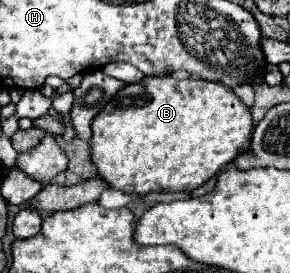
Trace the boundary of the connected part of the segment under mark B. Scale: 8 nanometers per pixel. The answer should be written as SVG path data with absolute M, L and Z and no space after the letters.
M171 74L151 78L145 76L137 84L127 84L115 94L115 98L95 116L91 124L91 154L97 164L99 176L113 188L125 194L147 192L191 192L209 178L213 178L221 166L233 162L237 154L243 154L251 146L253 118L251 108L245 106L231 88L221 82L209 82L203 78L175 78Z

